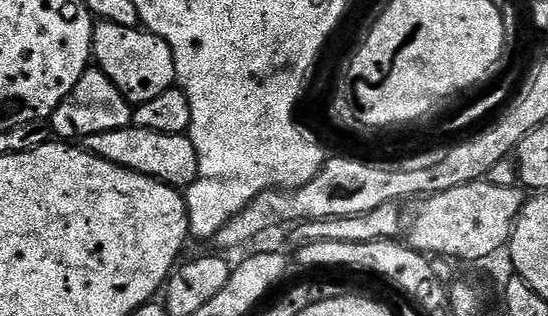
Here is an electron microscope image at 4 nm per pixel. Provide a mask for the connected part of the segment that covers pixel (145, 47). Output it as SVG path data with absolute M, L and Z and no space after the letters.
M99 21L94 27L94 49L92 51L93 61L96 63L97 69L104 72L104 76L108 76L108 80L112 80L112 84L116 84L116 88L120 88L120 92L126 101L131 104L137 104L140 102L147 102L154 99L156 96L160 96L160 92L168 92L175 89L176 86L176 60L174 59L174 47L169 46L165 38L161 38L157 32L151 32L145 28L134 27L122 27L120 24L112 24L111 22Z

